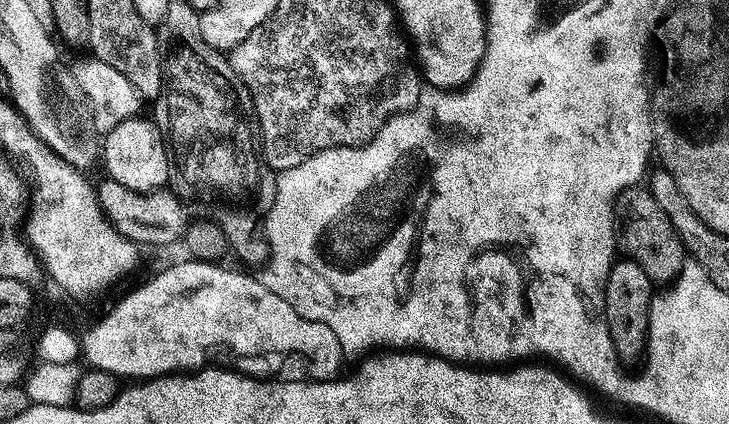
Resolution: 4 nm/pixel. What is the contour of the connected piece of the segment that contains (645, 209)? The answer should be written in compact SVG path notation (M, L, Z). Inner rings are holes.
M647 187L623 188L614 201L614 220L618 225L618 244L629 260L638 262L657 285L664 286L676 279L686 263L684 244L678 238L670 218L660 209Z

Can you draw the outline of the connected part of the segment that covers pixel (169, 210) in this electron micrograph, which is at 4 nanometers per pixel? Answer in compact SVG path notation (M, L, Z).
M101 179L101 184L95 185L97 201L100 210L107 216L109 224L117 229L126 239L132 240L137 246L144 244L172 244L183 237L186 219L186 209L171 191L157 190L152 193L139 194L109 180Z

